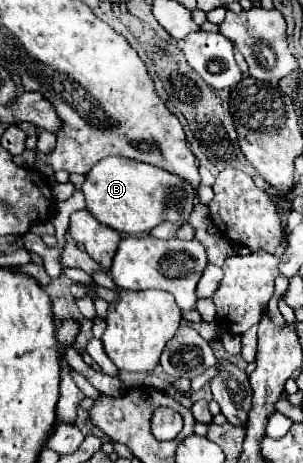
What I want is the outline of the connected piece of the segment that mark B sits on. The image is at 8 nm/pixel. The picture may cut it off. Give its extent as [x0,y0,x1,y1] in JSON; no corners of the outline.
[82,157,196,235]

